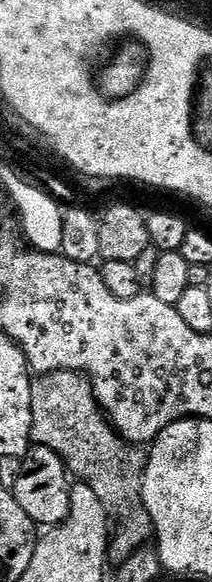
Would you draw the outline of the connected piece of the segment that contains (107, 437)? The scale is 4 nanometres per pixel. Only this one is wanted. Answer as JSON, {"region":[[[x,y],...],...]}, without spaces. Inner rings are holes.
{"region":[[[55,371],[52,374],[38,375],[31,383],[31,399],[33,400],[32,443],[57,452],[57,456],[61,456],[61,460],[67,465],[68,471],[73,472],[78,481],[89,484],[89,488],[93,488],[93,493],[100,498],[101,504],[105,504],[110,530],[110,561],[118,564],[129,560],[134,550],[148,545],[153,538],[151,517],[143,499],[143,477],[147,467],[147,454],[135,443],[127,442],[111,425],[110,418],[104,414],[99,399],[95,397],[95,389],[91,386],[90,378],[85,374],[78,374],[77,371]]]}

